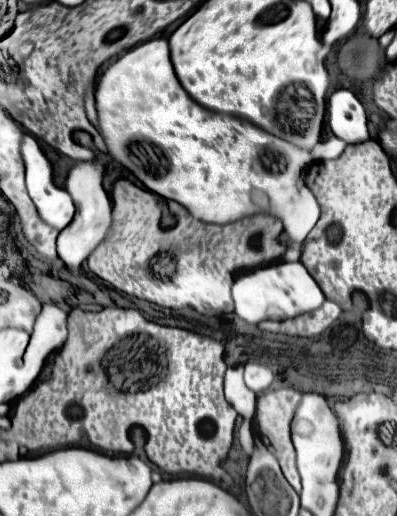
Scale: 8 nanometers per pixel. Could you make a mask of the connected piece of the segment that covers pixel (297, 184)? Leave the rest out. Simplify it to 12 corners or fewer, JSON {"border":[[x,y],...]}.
{"border":[[166,40],[96,86],[108,154],[194,218],[320,218],[310,150],[216,114]]}

